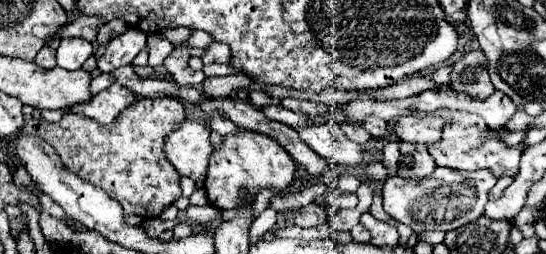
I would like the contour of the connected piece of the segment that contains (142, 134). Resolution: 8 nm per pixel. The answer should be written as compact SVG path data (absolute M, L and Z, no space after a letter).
M139 98L133 108L127 108L113 124L101 126L87 116L65 112L63 118L55 124L45 122L43 118L31 118L25 126L25 134L37 134L45 138L53 148L59 152L63 164L69 172L77 174L83 180L93 182L95 186L103 188L109 196L121 202L125 214L137 214L147 218L157 218L167 206L171 206L181 196L181 174L173 168L173 164L165 158L165 138L169 132L177 130L185 122L183 104L177 98Z

